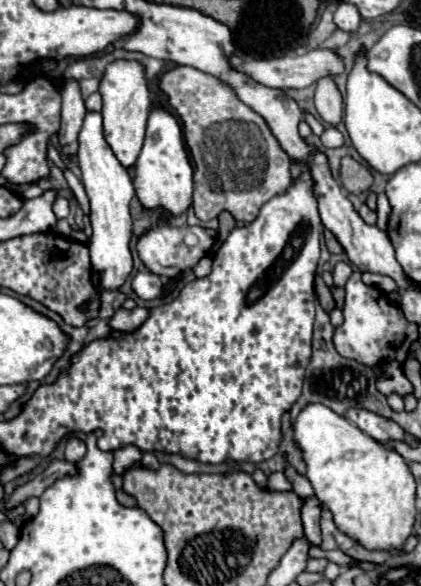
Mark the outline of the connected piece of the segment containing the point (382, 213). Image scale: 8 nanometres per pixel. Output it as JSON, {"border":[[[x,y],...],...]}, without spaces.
{"border":[[[378,195],[378,227],[380,229],[386,229],[388,225],[388,215],[390,215],[390,203],[388,203],[388,197],[386,195]]]}

